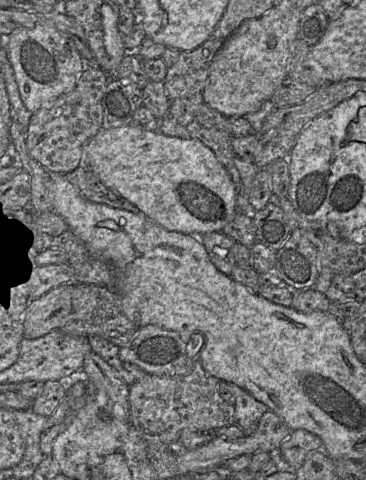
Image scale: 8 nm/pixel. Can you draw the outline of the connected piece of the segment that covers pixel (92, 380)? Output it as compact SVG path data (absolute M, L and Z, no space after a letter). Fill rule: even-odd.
M94 351L88 353L83 362L87 376L87 387L91 391L103 389L108 396L105 411L110 416L129 422L129 386L102 357Z

